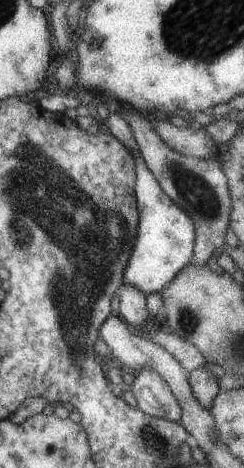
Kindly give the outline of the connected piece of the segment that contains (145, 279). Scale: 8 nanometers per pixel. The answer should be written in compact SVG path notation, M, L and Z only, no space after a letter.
M138 152L133 157L136 163L135 195L140 220L136 240L123 272L123 281L149 295L161 291L191 261L196 233L191 218L161 189L142 155Z

